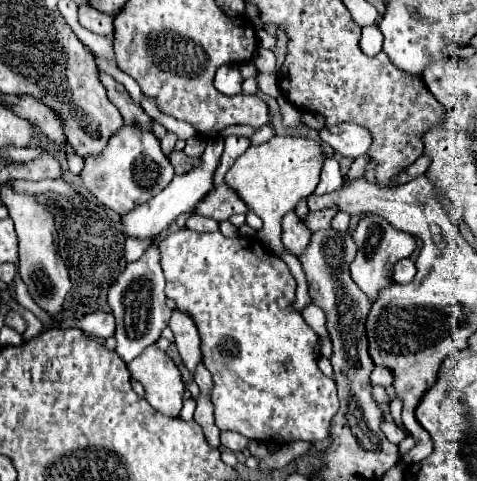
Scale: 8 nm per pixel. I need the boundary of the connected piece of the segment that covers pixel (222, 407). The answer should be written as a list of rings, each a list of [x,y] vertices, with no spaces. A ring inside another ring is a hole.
[[[178,229],[174,233],[168,233],[162,241],[162,269],[166,275],[166,297],[176,301],[176,307],[182,313],[188,313],[192,317],[192,321],[198,327],[200,333],[200,351],[202,351],[202,363],[204,367],[212,373],[214,377],[214,389],[210,393],[210,399],[214,403],[214,417],[216,417],[216,425],[220,431],[238,431],[248,439],[256,439],[262,443],[290,443],[290,441],[308,441],[308,443],[318,443],[324,441],[328,437],[328,425],[330,419],[334,417],[334,413],[338,411],[338,397],[336,397],[336,385],[330,377],[322,375],[318,365],[316,365],[316,343],[318,343],[318,335],[304,323],[302,315],[294,309],[294,299],[296,299],[296,281],[288,269],[288,265],[276,257],[270,255],[266,251],[266,247],[254,239],[246,239],[246,237],[236,237],[236,239],[226,239],[222,237],[222,233],[214,231],[214,233],[194,233],[190,229]]]

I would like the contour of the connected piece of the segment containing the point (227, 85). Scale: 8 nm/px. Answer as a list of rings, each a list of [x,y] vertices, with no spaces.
[[[222,65],[216,73],[216,87],[224,95],[240,95],[242,93],[244,77],[238,69],[238,65]]]

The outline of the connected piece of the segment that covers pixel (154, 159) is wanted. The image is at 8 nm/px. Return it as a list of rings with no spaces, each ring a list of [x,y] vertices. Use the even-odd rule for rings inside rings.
[[[124,123],[104,147],[102,153],[84,157],[84,169],[80,173],[86,189],[106,207],[116,213],[128,213],[138,203],[150,201],[160,193],[174,177],[170,161],[160,151],[160,141],[136,123]]]

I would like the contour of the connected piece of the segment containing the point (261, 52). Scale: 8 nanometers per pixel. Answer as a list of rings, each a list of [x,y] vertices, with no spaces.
[[[258,49],[256,57],[254,57],[254,65],[256,65],[258,71],[276,73],[276,57],[270,49]]]

